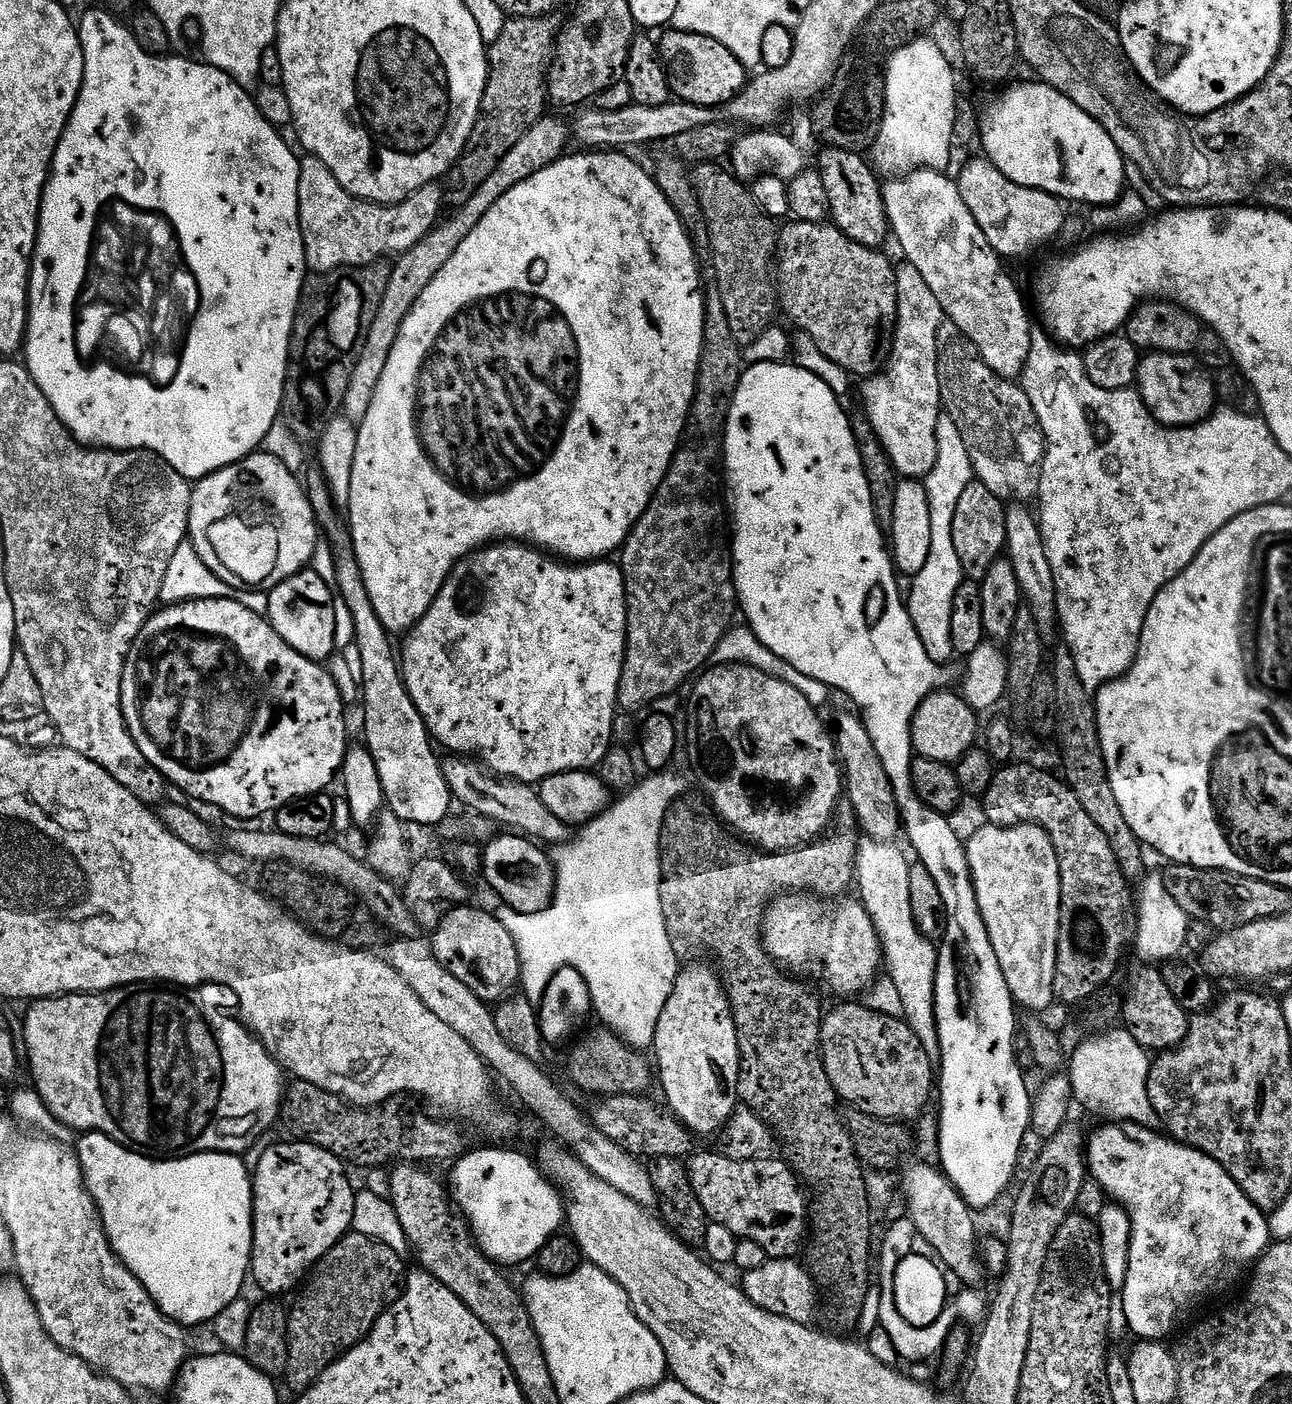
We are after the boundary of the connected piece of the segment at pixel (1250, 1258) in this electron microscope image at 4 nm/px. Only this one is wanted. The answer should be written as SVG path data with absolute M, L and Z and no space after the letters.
M1125 1123L1123 1126L1104 1126L1108 1128L1100 1128L1086 1144L1086 1164L1090 1169L1090 1176L1097 1180L1110 1195L1113 1196L1117 1205L1128 1209L1128 1215L1132 1218L1132 1242L1131 1248L1126 1255L1128 1263L1128 1273L1126 1274L1126 1282L1124 1283L1124 1303L1122 1311L1124 1311L1124 1320L1128 1323L1128 1328L1134 1335L1140 1336L1144 1342L1160 1342L1168 1336L1176 1328L1176 1323L1180 1320L1180 1315L1191 1306L1195 1300L1200 1300L1203 1296L1208 1296L1216 1287L1219 1286L1220 1280L1228 1280L1231 1276L1236 1276L1240 1272L1240 1268L1255 1265L1262 1256L1268 1251L1270 1241L1273 1239L1270 1220L1265 1213L1254 1206L1254 1202L1250 1202L1250 1198L1243 1190L1234 1182L1234 1178L1221 1164L1214 1162L1214 1158L1210 1158L1206 1154L1202 1154L1196 1148L1189 1148L1187 1144L1179 1143L1171 1138L1165 1138L1163 1135L1155 1136L1157 1133L1148 1128L1142 1128L1139 1124Z

